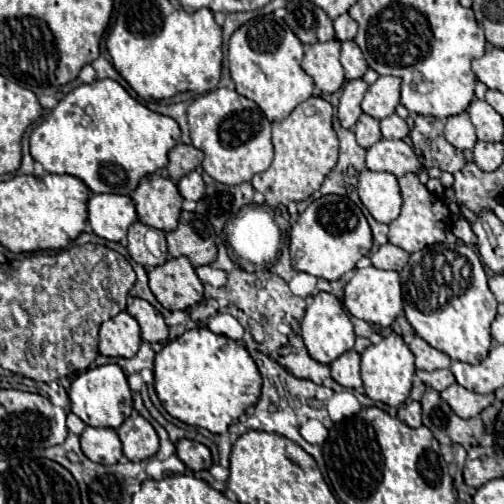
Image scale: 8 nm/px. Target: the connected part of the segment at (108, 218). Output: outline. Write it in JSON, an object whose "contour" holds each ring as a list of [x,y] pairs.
{"contour":[[[92,195],[88,199],[88,223],[106,241],[122,243],[136,219],[136,207],[128,195]]]}

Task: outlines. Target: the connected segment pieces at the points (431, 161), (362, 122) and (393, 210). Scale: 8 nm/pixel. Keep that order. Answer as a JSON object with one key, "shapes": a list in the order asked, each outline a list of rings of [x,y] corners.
{"shapes":[[[[418,115],[410,137],[414,153],[426,169],[438,167],[440,171],[456,173],[464,167],[464,155],[444,139],[444,121],[430,115]]],[[[362,113],[362,115],[358,117],[358,123],[356,123],[356,127],[354,127],[354,135],[356,135],[358,145],[364,147],[364,149],[372,147],[376,141],[382,139],[382,133],[380,133],[378,121],[372,119],[372,117],[366,115],[366,113]]],[[[364,169],[358,175],[358,195],[370,215],[380,223],[390,223],[400,215],[402,195],[392,173]]]]}

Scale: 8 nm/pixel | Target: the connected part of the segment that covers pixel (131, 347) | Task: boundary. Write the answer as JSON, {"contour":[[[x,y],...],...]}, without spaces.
{"contour":[[[126,311],[118,313],[114,319],[100,325],[98,337],[100,355],[130,359],[138,353],[140,343],[142,343],[140,327],[136,319],[130,317]]]}

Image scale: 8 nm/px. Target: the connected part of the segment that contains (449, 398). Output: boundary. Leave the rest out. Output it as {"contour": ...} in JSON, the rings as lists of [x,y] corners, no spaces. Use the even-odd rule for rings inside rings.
{"contour":[[[458,383],[450,385],[448,389],[444,389],[440,393],[440,397],[452,407],[452,411],[462,417],[462,419],[470,419],[474,415],[478,415],[482,409],[486,409],[494,397],[492,395],[480,395],[474,391],[468,391],[464,387],[460,387]]]}

